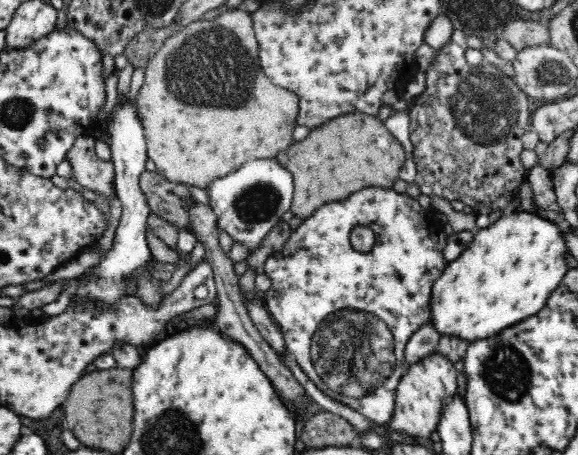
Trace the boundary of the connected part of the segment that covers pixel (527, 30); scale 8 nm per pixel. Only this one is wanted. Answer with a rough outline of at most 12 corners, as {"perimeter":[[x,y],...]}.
{"perimeter":[[536,18],[518,20],[502,30],[517,51],[550,45],[550,31]]}

